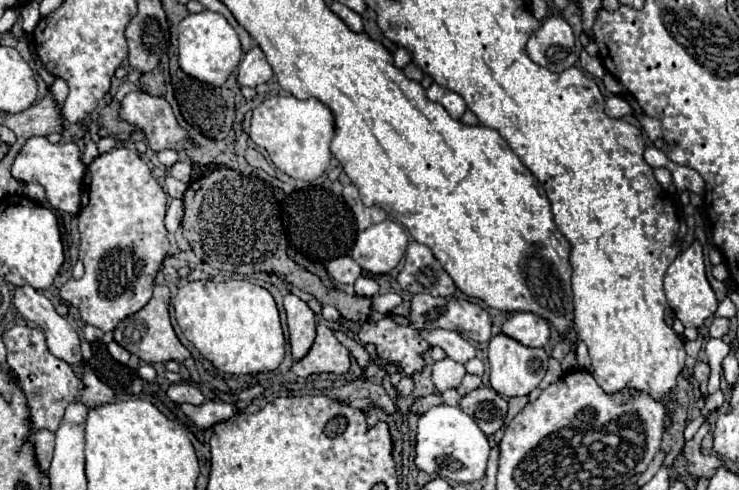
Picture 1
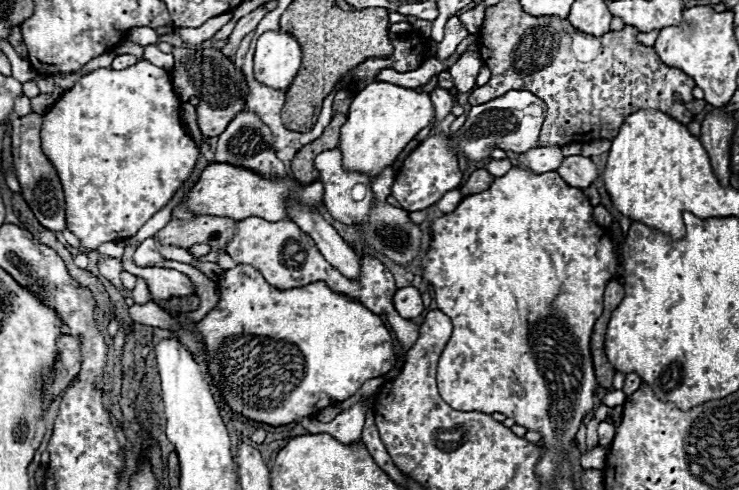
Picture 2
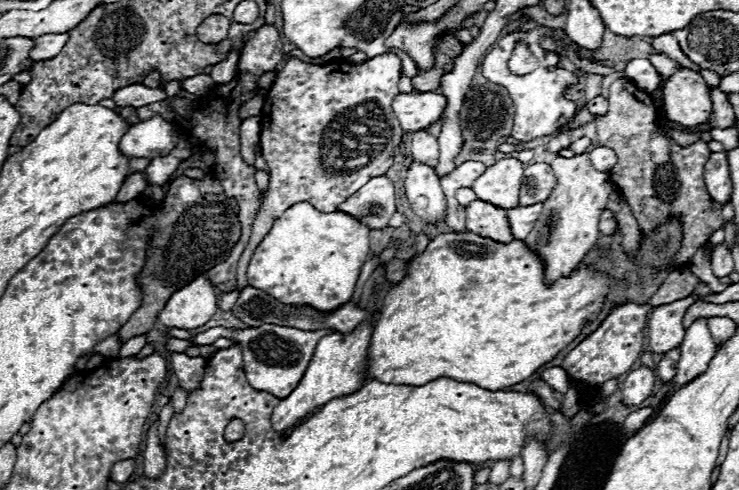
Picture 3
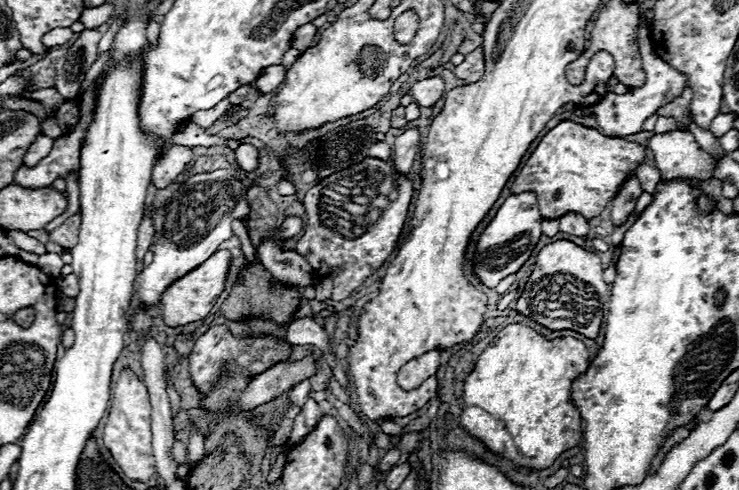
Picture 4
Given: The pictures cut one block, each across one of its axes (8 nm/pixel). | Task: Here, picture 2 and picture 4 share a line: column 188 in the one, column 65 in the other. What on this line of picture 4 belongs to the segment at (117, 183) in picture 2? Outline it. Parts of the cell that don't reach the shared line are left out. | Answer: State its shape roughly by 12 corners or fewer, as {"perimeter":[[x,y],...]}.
{"perimeter":[[94,88],[80,102],[80,124],[54,142],[36,166],[24,168],[14,182],[46,188],[80,168],[80,148],[92,120]]}

